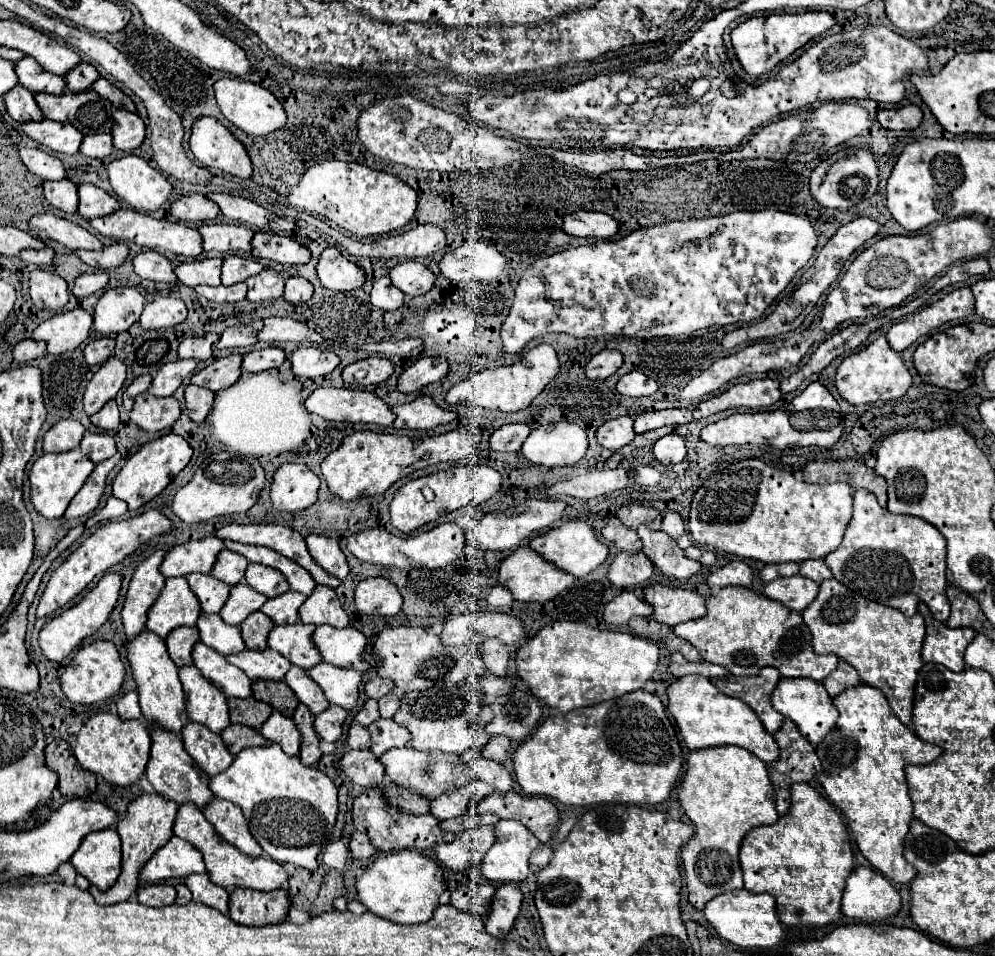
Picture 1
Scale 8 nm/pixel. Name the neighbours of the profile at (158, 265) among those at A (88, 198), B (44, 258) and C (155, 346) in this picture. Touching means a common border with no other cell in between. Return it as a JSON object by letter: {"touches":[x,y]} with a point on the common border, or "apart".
{"A":"apart","B":"apart","C":"apart"}

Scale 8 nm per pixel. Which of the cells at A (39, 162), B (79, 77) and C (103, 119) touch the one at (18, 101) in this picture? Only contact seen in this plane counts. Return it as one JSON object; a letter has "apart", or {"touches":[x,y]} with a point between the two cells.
{"A":"apart","B":"apart","C":{"touches":[38,106]}}

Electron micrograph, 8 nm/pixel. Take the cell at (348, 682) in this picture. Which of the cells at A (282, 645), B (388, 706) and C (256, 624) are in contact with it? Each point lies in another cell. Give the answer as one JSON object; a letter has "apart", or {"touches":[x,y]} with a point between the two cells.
{"A":{"touches":[314,665]},"B":"apart","C":"apart"}

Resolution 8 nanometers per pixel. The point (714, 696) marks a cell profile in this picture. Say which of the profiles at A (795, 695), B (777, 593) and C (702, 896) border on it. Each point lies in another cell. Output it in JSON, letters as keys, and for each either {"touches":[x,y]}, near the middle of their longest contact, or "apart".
{"A":"apart","B":"apart","C":{"touches":[734,745]}}

